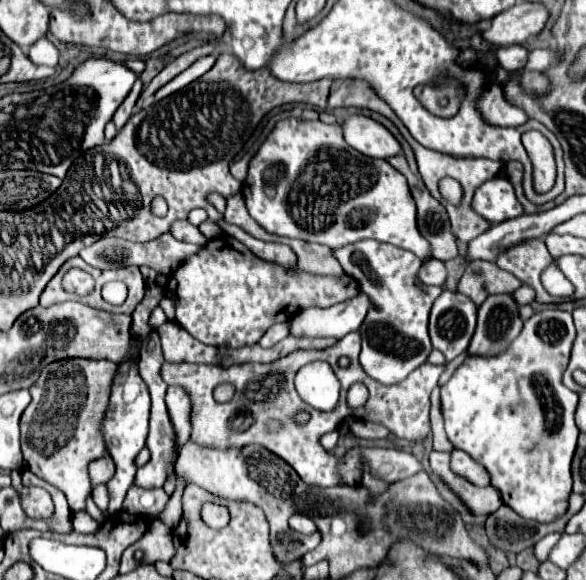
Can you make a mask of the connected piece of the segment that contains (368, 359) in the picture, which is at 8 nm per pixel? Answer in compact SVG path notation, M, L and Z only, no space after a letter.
M361 240L355 244L347 244L345 248L333 250L333 256L339 260L345 274L349 274L351 278L357 280L361 292L365 292L373 300L373 308L369 310L365 322L359 328L361 338L363 338L359 362L363 366L363 370L381 384L401 382L417 366L421 366L431 352L431 340L429 340L428 333L429 314L433 300L443 292L443 288L441 286L425 286L425 284L417 282L417 270L421 268L423 262L417 256L413 256L413 252L401 250L391 244L381 244L377 240Z

